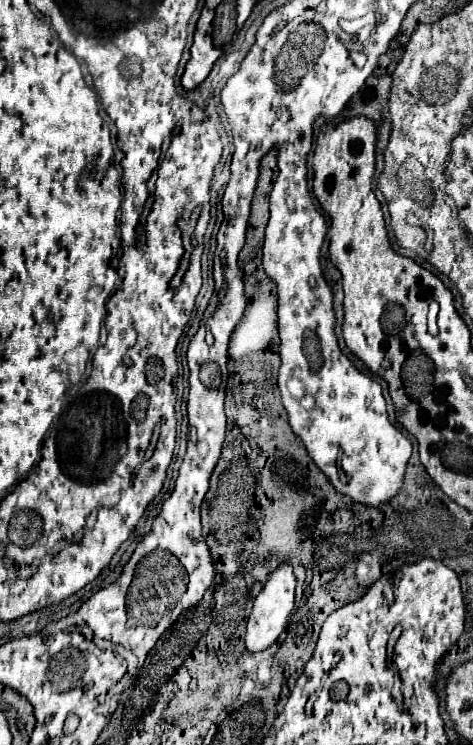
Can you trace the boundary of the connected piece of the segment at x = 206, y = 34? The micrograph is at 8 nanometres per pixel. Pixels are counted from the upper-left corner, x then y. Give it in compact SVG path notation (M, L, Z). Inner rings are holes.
M205 7L205 13L201 13L203 31L197 31L197 37L195 37L195 41L191 45L191 59L189 59L187 67L185 67L183 77L181 77L181 85L185 89L195 89L201 81L205 81L205 77L209 75L213 63L223 53L223 49L213 43L213 35L211 35L211 21L213 19L207 13L209 11Z

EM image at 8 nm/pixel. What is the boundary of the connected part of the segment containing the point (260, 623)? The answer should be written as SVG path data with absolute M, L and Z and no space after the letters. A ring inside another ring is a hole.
M283 563L279 567L275 567L269 573L267 583L263 585L263 589L259 591L259 595L253 601L253 611L247 619L247 633L245 633L245 645L251 653L263 651L267 649L271 643L277 641L277 637L281 635L281 631L285 629L287 617L293 611L295 605L295 585L297 585L297 577L293 573L293 567L289 563Z

